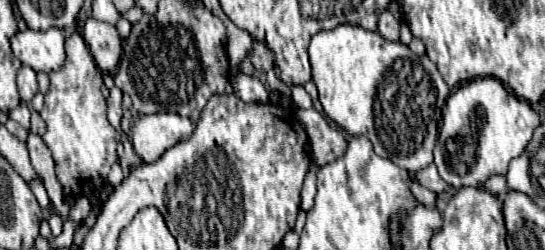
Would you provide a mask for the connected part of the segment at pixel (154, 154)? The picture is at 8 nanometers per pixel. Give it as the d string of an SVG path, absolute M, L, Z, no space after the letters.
M180 114L140 116L132 128L132 144L144 162L156 162L170 146L190 138L194 124Z

